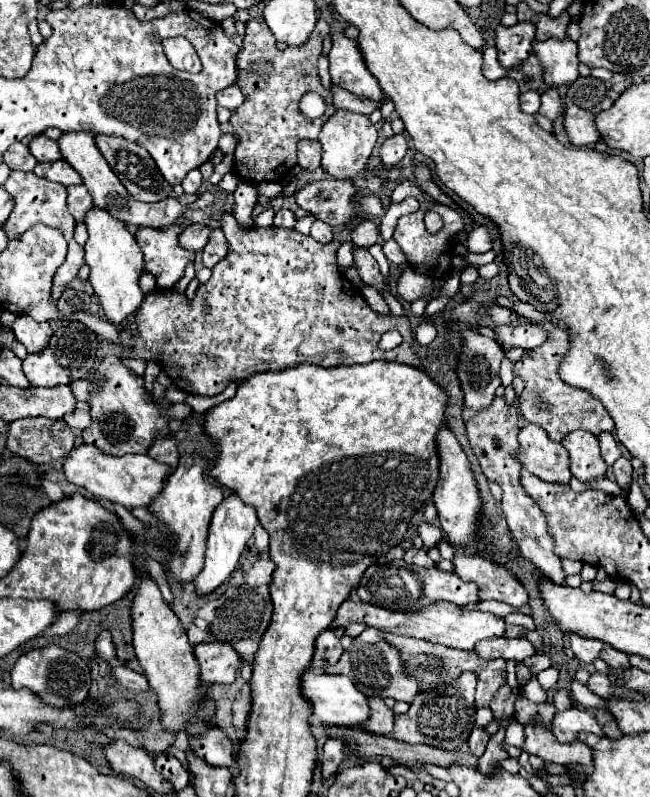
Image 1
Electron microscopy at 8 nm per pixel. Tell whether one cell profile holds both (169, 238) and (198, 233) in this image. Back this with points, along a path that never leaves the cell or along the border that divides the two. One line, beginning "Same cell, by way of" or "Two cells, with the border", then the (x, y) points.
Two cells, with the border (186, 228), (184, 229), (184, 232), (179, 236), (181, 246), (183, 248), (186, 248), (187, 250), (194, 250), (196, 252)

